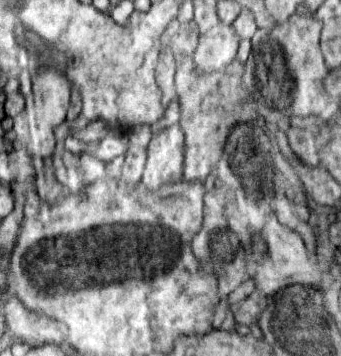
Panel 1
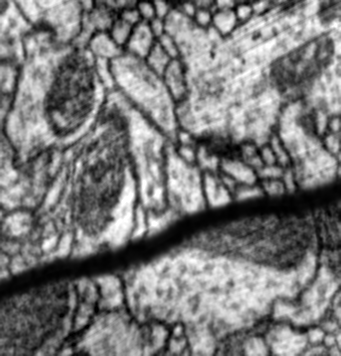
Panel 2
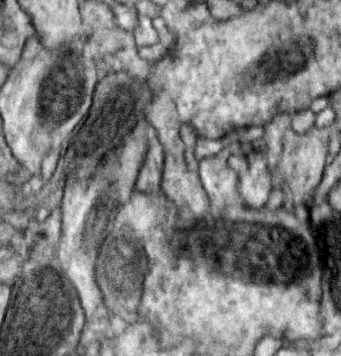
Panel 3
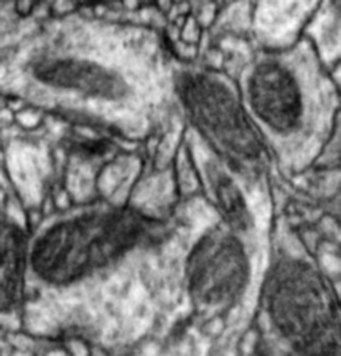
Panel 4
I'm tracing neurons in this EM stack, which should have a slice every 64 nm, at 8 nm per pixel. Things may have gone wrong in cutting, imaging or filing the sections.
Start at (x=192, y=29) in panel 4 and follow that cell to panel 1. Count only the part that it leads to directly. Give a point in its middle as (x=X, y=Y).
(x=205, y=6)

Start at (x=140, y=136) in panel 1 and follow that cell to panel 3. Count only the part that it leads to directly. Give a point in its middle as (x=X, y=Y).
(x=205, y=149)

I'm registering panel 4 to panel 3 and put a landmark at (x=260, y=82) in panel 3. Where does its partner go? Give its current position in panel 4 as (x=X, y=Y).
(x=84, y=85)

